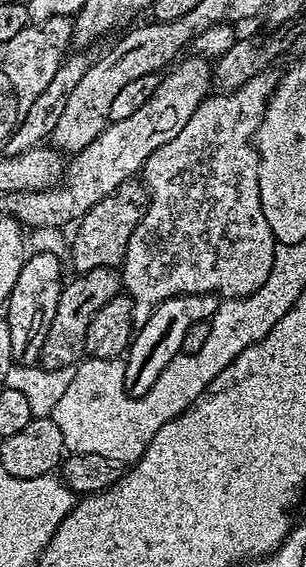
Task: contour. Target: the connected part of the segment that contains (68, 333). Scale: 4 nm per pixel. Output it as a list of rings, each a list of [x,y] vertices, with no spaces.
[[[110,268],[80,272],[74,278],[76,280],[68,279],[64,283],[61,298],[57,302],[57,314],[53,314],[53,322],[49,322],[49,330],[41,346],[39,364],[49,370],[76,365],[84,359],[85,334],[89,330],[89,322],[93,322],[93,314],[97,314],[105,302],[121,292],[120,273]]]

